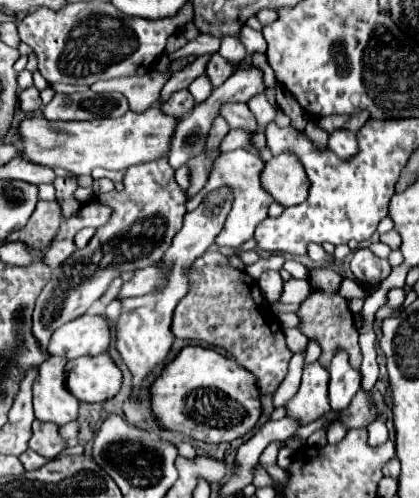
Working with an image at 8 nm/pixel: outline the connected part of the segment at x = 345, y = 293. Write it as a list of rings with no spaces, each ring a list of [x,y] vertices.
[[[343,279],[341,285],[339,285],[339,289],[337,289],[337,293],[341,297],[345,297],[345,299],[349,299],[349,297],[361,297],[361,299],[365,299],[367,297],[367,287],[361,285],[361,283],[357,283],[355,279]]]

